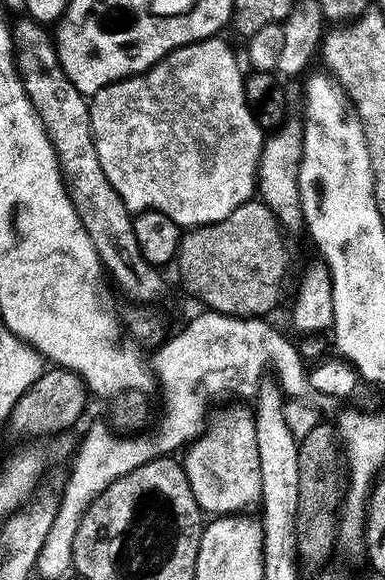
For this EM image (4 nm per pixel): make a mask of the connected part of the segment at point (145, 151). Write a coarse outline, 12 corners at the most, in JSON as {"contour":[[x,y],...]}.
{"contour":[[222,35],[90,97],[130,213],[256,195],[265,132]]}

